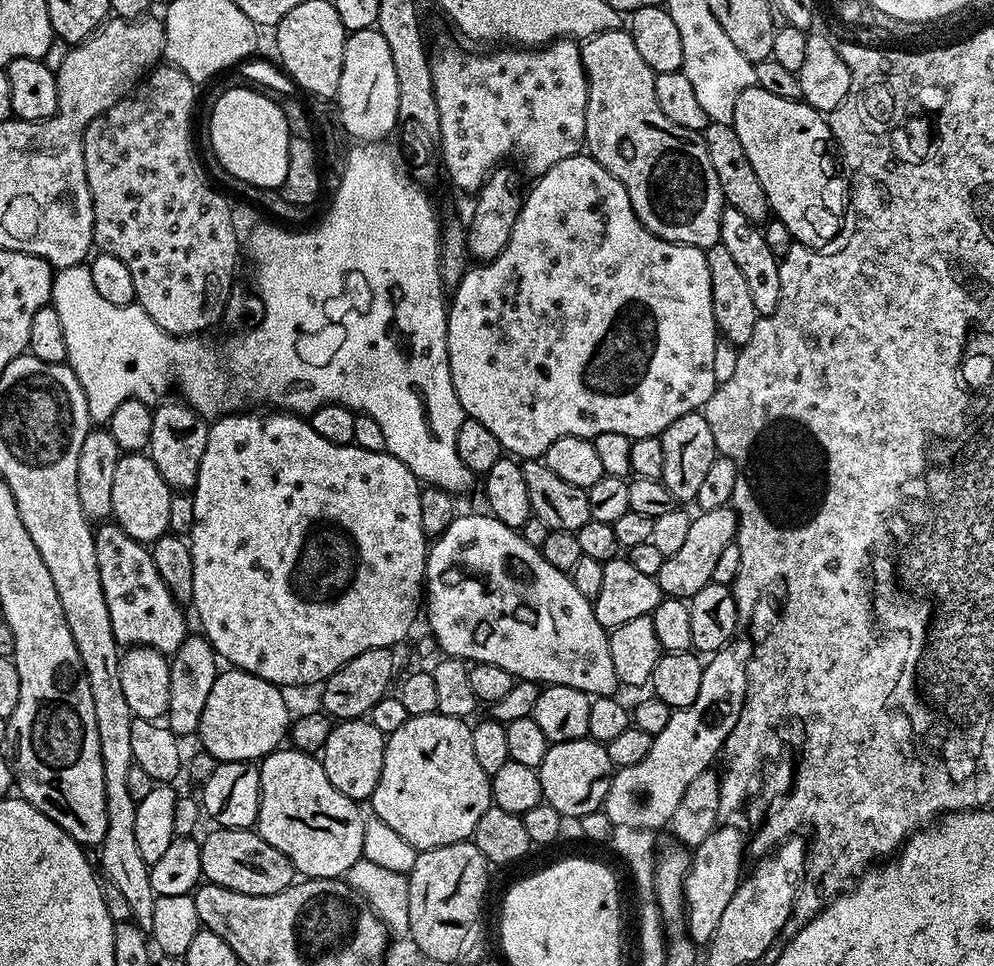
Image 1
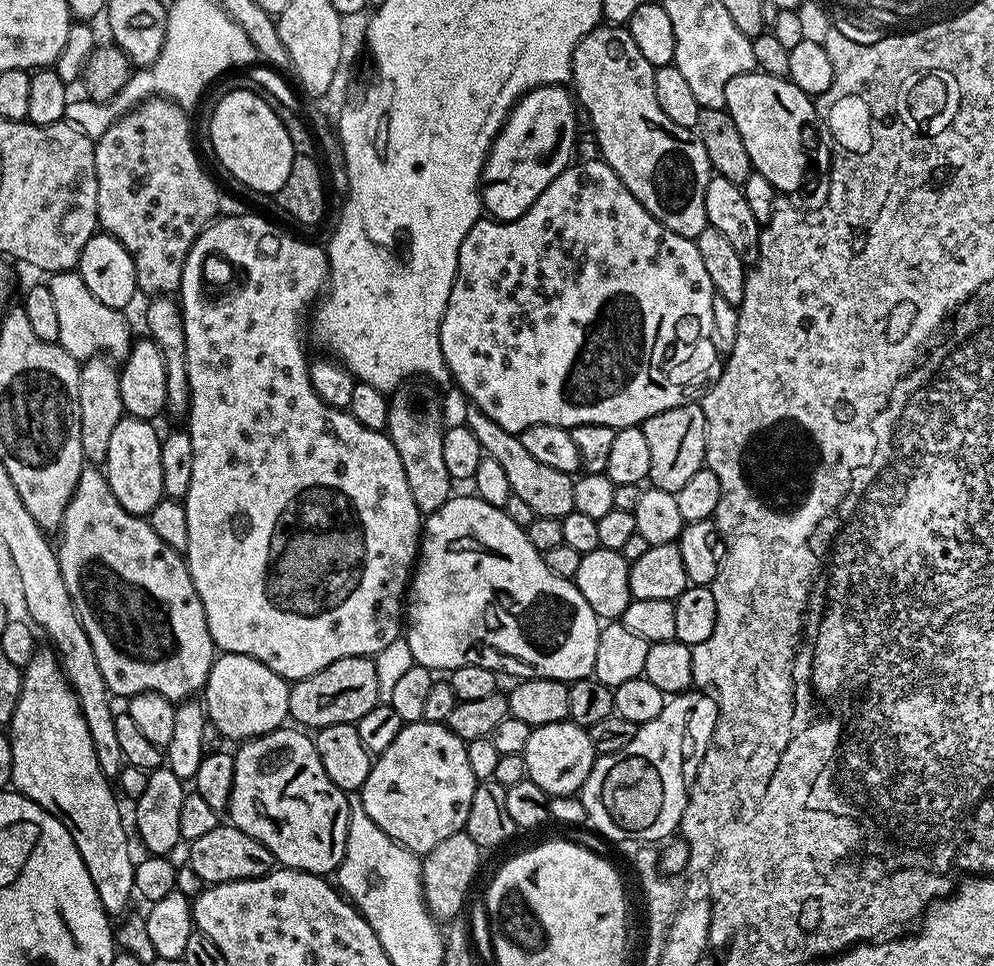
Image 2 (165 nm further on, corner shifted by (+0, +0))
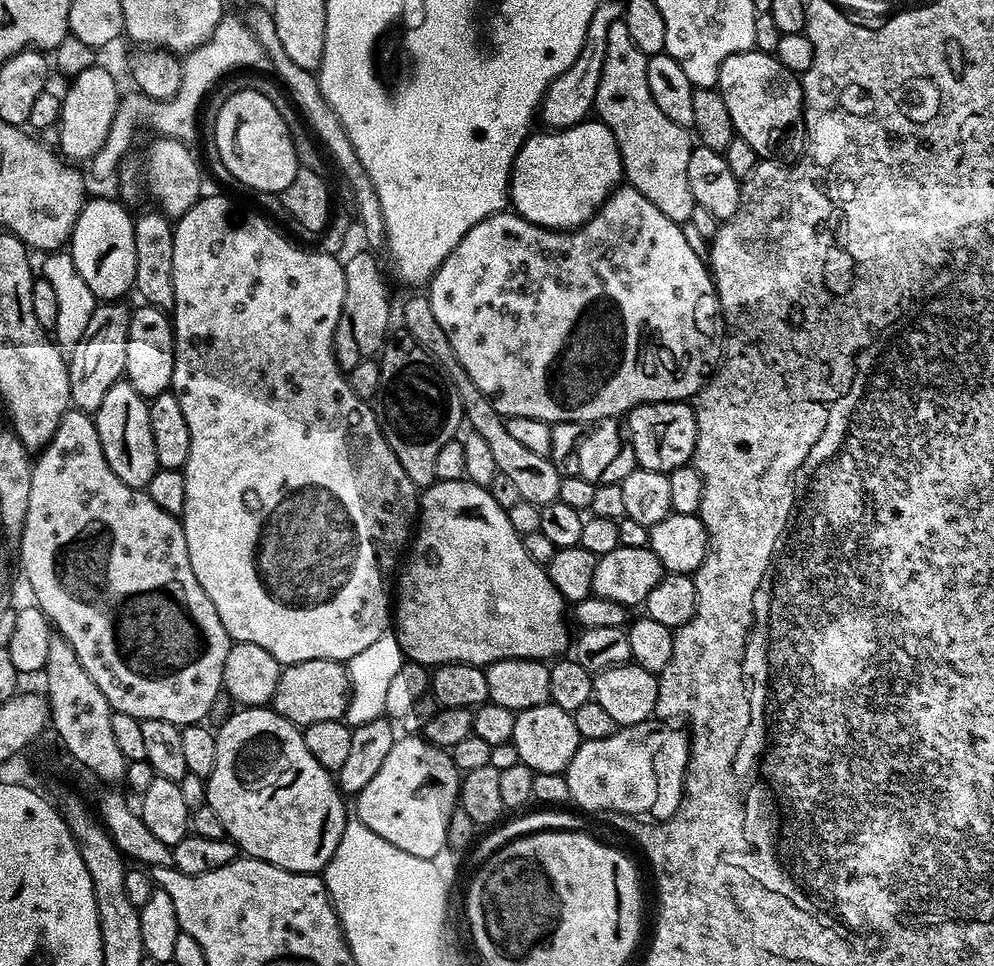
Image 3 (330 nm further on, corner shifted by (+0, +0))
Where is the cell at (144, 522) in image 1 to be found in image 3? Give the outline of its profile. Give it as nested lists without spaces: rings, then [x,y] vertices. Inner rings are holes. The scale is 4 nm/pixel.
[[[121,378],[117,384],[110,386],[106,398],[102,398],[102,406],[98,406],[94,419],[98,438],[102,442],[102,454],[106,454],[110,470],[114,470],[126,486],[147,489],[158,467],[154,454],[154,434],[150,434],[148,400],[140,396],[127,379]]]

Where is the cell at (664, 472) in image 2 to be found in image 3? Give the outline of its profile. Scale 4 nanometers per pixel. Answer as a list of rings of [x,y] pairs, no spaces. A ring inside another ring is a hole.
[[[659,400],[653,404],[640,404],[627,413],[626,435],[639,467],[670,473],[692,459],[696,449],[696,409],[691,403],[682,400]]]

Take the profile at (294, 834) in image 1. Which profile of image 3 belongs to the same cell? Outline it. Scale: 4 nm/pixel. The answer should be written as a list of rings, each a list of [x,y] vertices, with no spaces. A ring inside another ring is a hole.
[[[240,706],[235,710],[233,716],[225,718],[221,728],[215,729],[214,770],[210,770],[205,783],[210,810],[222,821],[225,837],[245,857],[265,860],[291,872],[323,873],[334,850],[338,850],[338,838],[342,838],[344,823],[350,818],[349,809],[348,812],[344,809],[345,797],[333,773],[314,762],[314,754],[306,750],[303,731],[273,712],[271,707]]]

